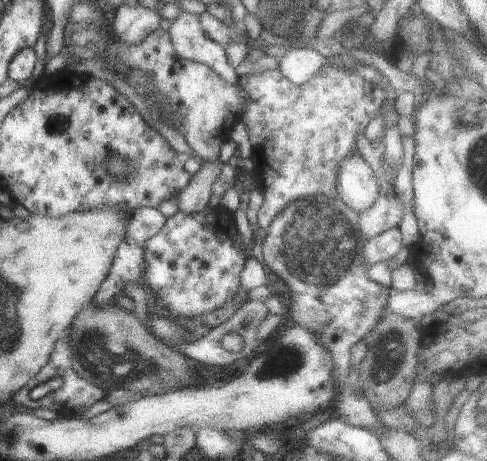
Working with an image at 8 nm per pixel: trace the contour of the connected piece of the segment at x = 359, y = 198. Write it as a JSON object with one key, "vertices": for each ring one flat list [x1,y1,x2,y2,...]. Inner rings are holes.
{"vertices":[[359,152,346,156,339,162,337,178,338,198,352,211,360,213,377,200,377,179]]}

